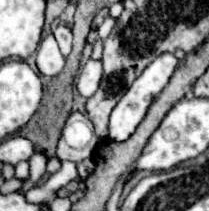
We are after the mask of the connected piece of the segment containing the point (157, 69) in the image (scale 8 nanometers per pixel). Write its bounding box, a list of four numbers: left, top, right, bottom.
[108,53,178,141]

